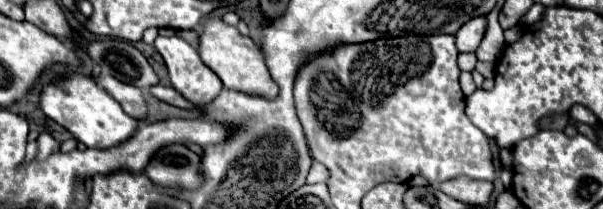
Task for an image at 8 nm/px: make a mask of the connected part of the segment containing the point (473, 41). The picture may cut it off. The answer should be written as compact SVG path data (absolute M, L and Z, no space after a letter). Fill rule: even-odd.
M477 17L467 21L467 25L463 25L459 29L459 33L455 33L457 37L457 49L459 51L475 51L481 43L481 39L485 37L487 31L487 17Z

